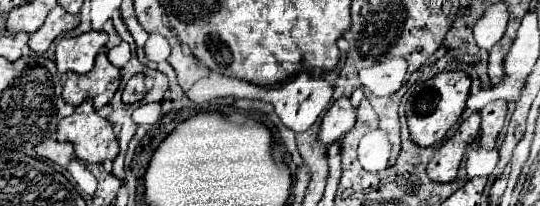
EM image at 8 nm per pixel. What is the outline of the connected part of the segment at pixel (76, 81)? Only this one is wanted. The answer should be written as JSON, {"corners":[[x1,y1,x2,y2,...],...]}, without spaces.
{"corners":[[102,50,96,56,96,64,88,74,66,74,66,82,62,88,62,98,68,104,82,104,86,98,94,100,94,108,106,106,120,86,120,70,108,62,106,52]]}

